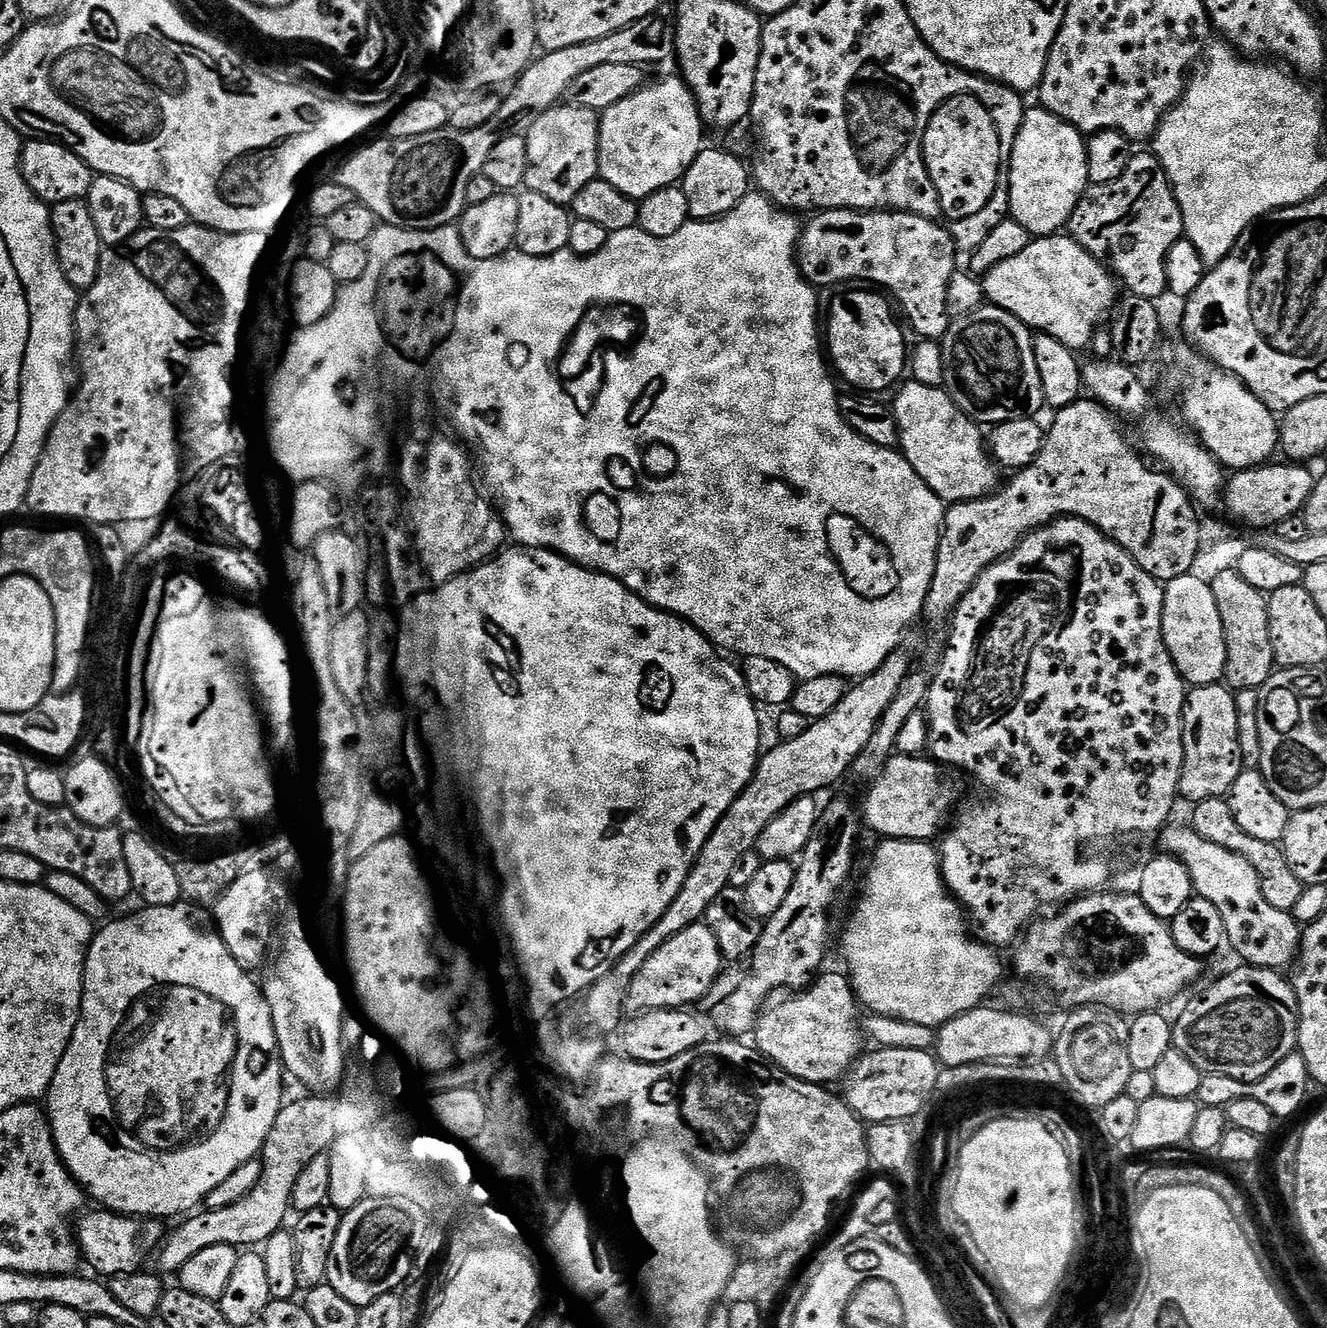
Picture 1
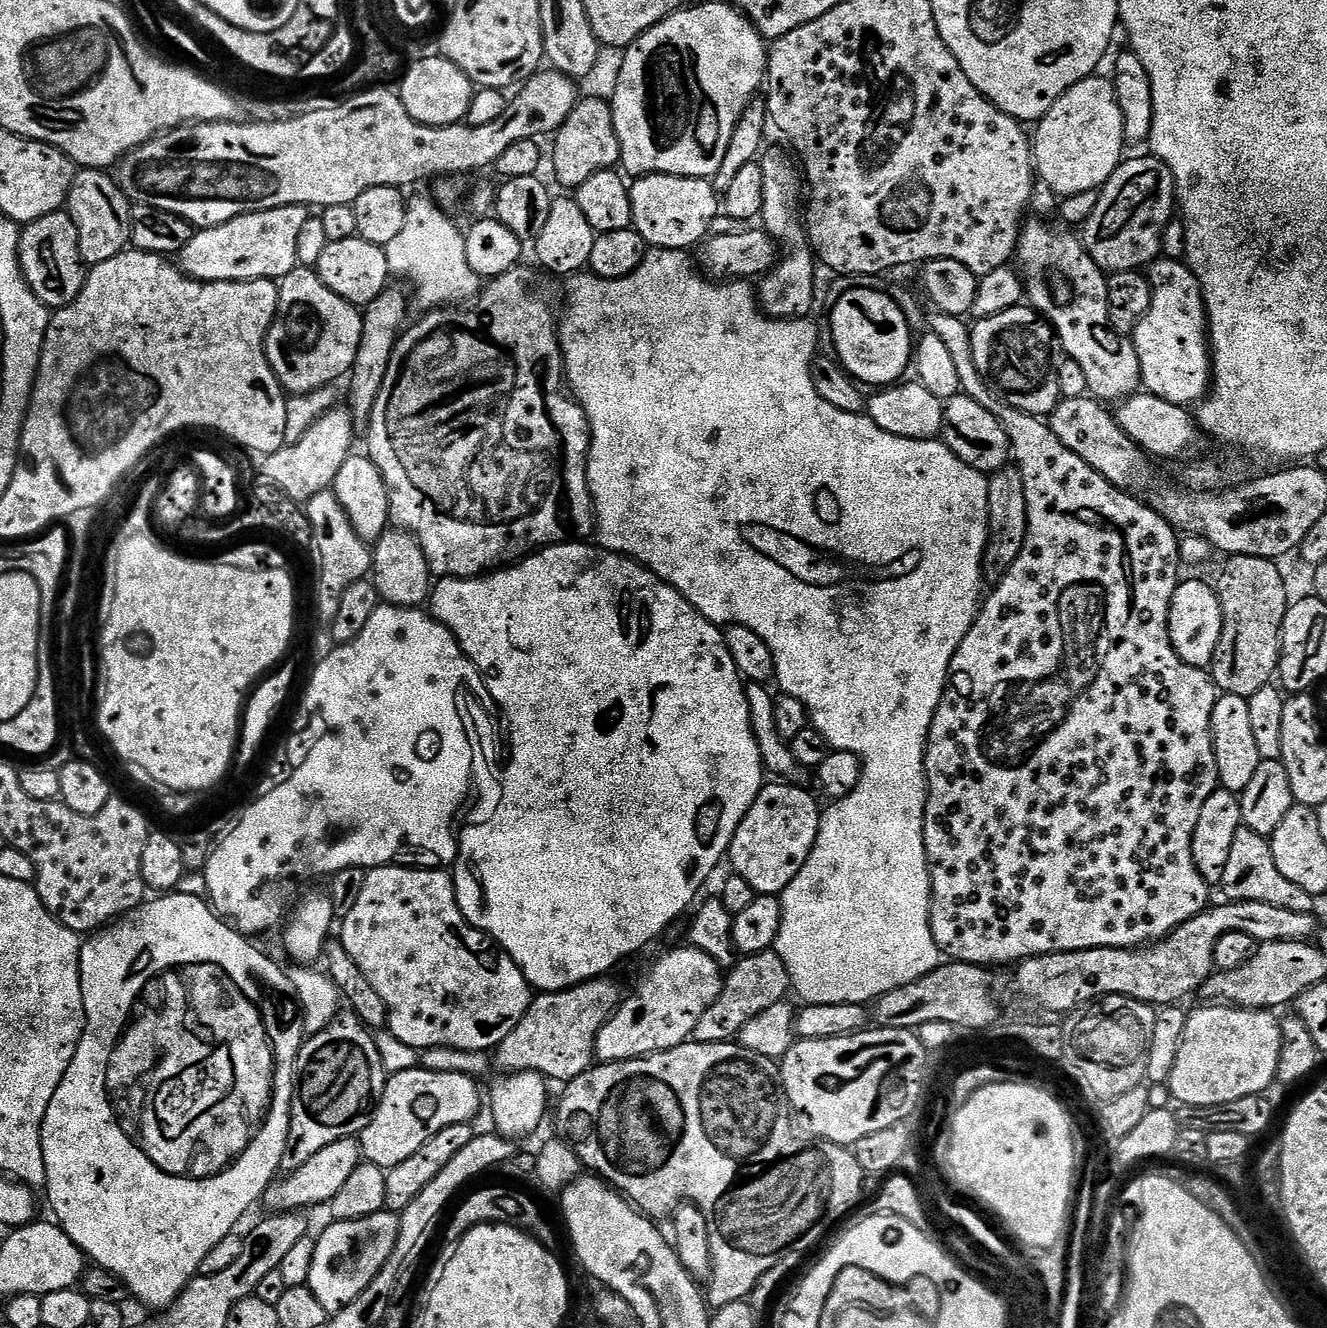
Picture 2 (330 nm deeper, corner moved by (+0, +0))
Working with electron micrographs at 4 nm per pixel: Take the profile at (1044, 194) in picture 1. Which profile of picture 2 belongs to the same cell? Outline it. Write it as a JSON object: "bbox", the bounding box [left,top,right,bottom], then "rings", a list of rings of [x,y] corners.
{"bbox":[1034,74,1126,198],"rings":[[[1093,74],[1088,76],[1082,82],[1078,82],[1074,86],[1070,86],[1070,90],[1065,92],[1057,98],[1054,106],[1050,106],[1050,110],[1043,118],[1035,125],[1036,136],[1034,132],[1034,168],[1038,173],[1039,179],[1044,180],[1044,184],[1052,192],[1057,192],[1057,197],[1063,198],[1070,194],[1082,194],[1082,190],[1099,190],[1103,188],[1104,183],[1112,177],[1114,170],[1119,164],[1122,163],[1122,157],[1125,155],[1124,148],[1126,149],[1126,141],[1124,138],[1124,131],[1122,130],[1122,110],[1118,110],[1118,98],[1116,91],[1112,85],[1111,79],[1105,78],[1103,80],[1100,74]]]}

